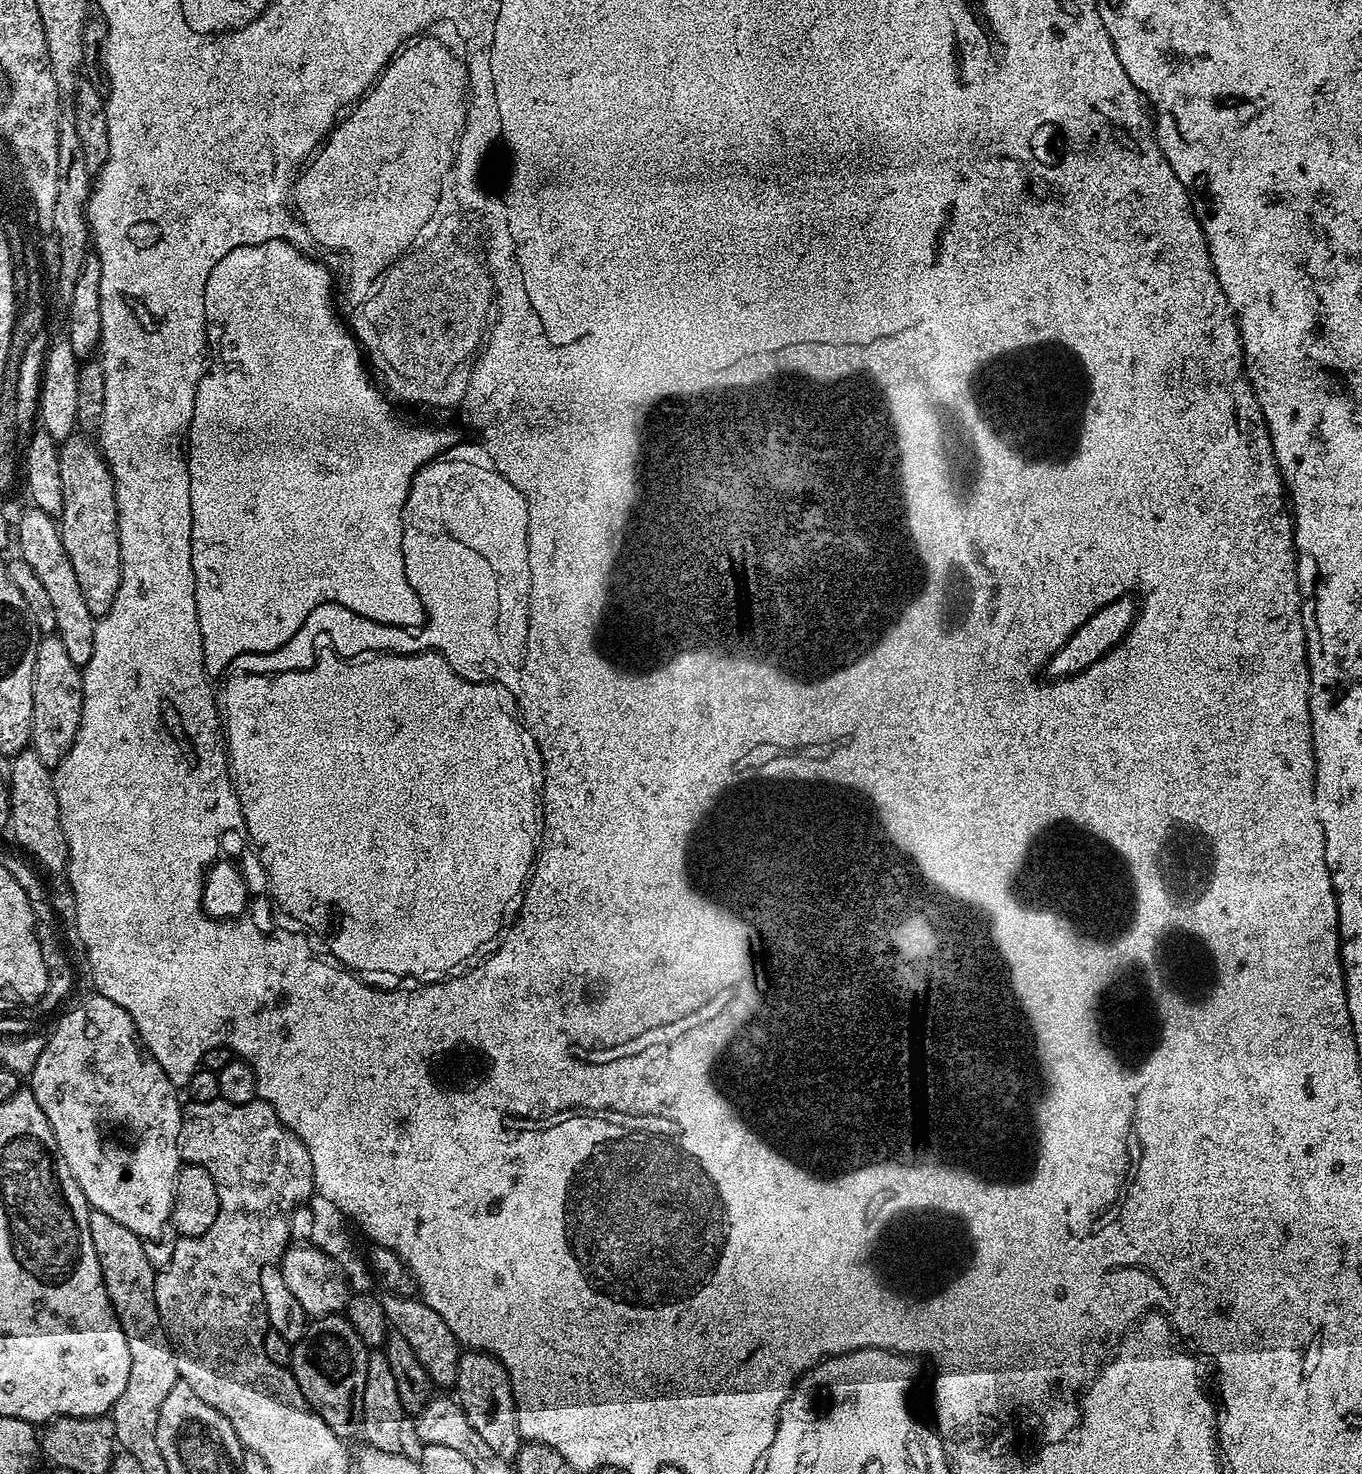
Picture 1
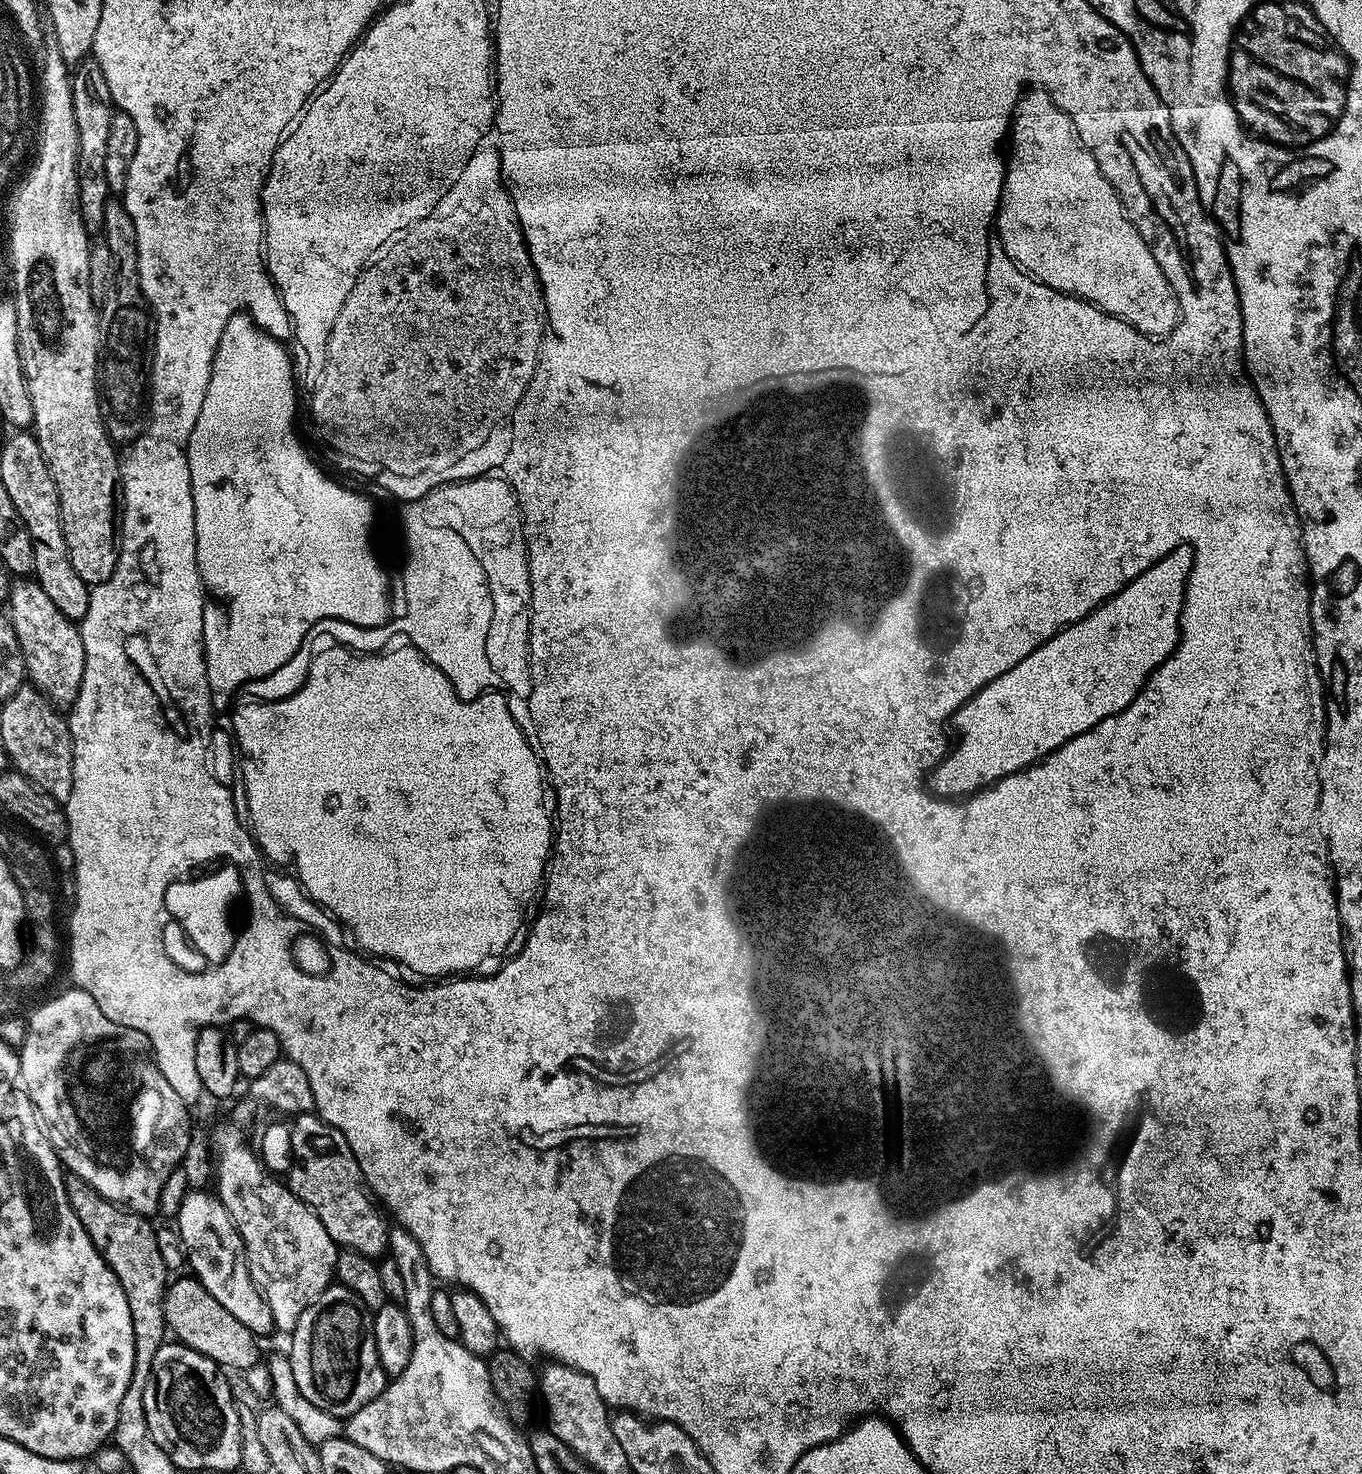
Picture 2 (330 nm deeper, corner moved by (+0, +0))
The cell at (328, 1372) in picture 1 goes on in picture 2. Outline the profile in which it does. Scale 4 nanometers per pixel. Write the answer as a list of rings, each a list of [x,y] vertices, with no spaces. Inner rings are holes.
[[[338,1282],[328,1285],[316,1301],[298,1318],[298,1326],[290,1334],[292,1352],[290,1359],[294,1370],[294,1382],[314,1406],[326,1410],[330,1414],[341,1418],[352,1416],[366,1402],[374,1402],[378,1394],[382,1394],[390,1383],[390,1378],[382,1370],[382,1362],[378,1358],[378,1346],[374,1346],[374,1330],[372,1329],[372,1316],[369,1309],[364,1307],[362,1298],[354,1294],[346,1286]]]

